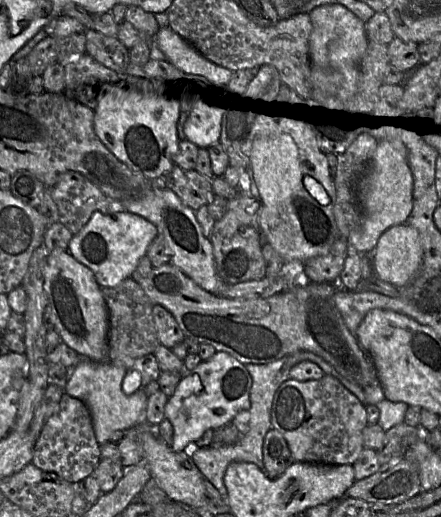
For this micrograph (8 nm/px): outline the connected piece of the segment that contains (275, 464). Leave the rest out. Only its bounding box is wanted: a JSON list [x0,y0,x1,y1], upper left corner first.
[263,429,295,477]

